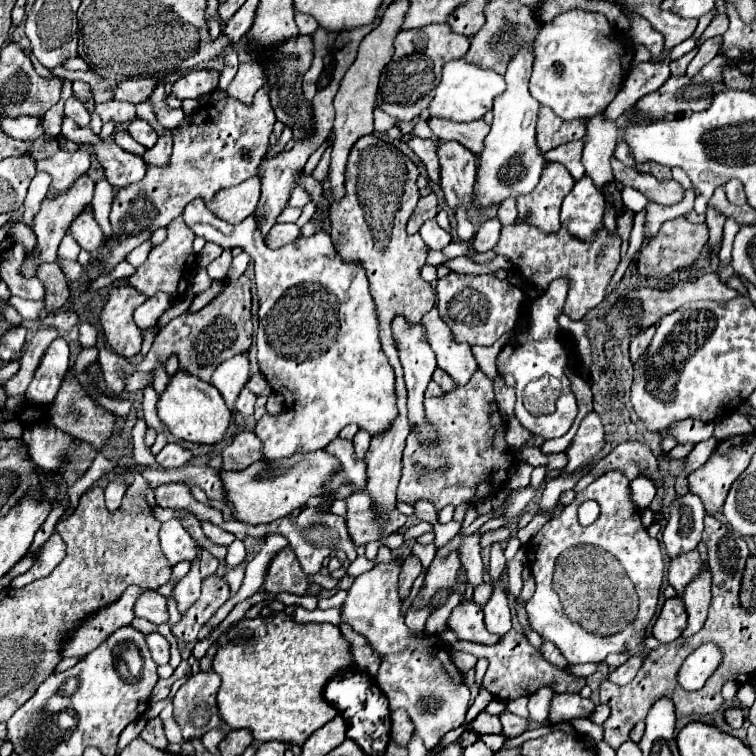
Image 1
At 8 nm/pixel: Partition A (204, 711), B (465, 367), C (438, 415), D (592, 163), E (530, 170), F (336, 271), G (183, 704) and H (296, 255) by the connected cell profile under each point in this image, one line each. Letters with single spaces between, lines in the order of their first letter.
A G
B
C
D
E
F H

